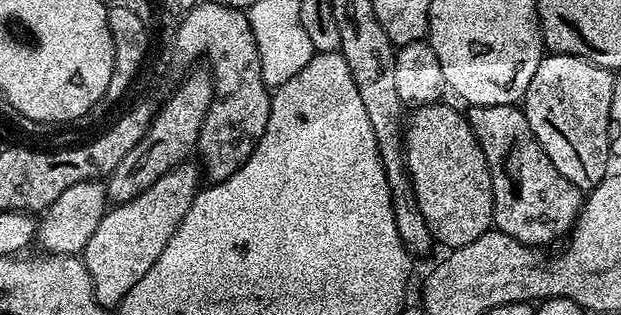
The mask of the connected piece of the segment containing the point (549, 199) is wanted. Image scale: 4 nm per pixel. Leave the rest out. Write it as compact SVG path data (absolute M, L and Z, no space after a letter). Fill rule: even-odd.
M477 104L468 107L465 115L491 171L494 227L509 234L509 238L532 246L547 246L543 244L558 236L566 237L575 227L585 199L584 193L551 165L533 130L529 130L522 107Z

